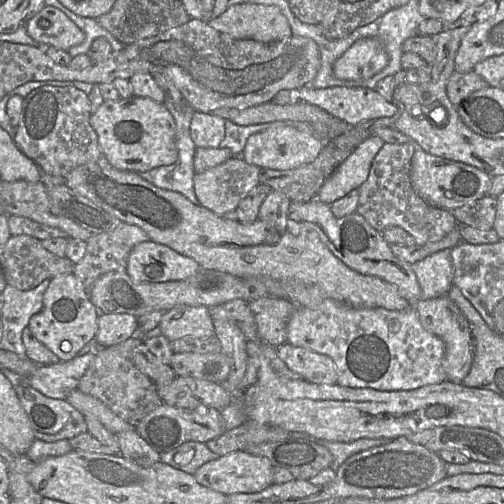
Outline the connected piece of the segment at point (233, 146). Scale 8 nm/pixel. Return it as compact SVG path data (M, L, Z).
M226 120L225 137L219 144L219 148L227 148L233 155L241 155L249 136L269 128L280 128L283 126L293 126L299 131L313 133L312 124L309 122L274 121L263 124L238 125L232 121Z

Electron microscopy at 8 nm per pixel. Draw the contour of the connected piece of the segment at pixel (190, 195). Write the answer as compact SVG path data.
M187 105L183 109L172 109L171 114L176 124L177 160L166 166L160 166L149 171L139 173L153 185L184 195L193 204L199 204L194 190L193 158L196 146L190 135L190 123L194 110Z

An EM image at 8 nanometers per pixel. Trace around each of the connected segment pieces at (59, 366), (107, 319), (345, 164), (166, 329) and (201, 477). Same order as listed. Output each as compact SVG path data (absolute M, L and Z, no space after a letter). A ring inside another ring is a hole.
M89 351L69 361L59 361L51 365L37 365L35 372L22 377L23 382L48 397L66 399L67 395L78 389L80 379L94 359L94 352Z
M100 313L95 342L100 348L107 348L136 336L137 317L128 313Z
M370 136L361 142L325 180L317 193L317 199L330 205L360 187L384 144L385 141L377 136Z
M180 305L164 312L159 328L170 342L183 338L208 338L215 335L210 308Z
M238 450L203 464L193 475L200 485L230 495L256 493L266 489L272 484L272 472L273 466L268 458Z

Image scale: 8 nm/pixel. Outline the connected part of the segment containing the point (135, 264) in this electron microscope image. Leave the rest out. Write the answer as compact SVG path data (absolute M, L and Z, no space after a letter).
M150 239L132 248L126 265L127 274L137 283L180 281L200 269L193 258Z

